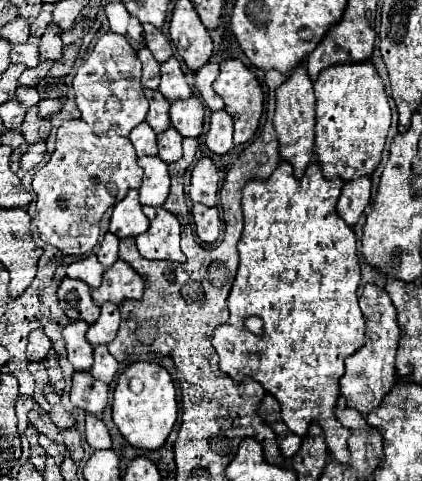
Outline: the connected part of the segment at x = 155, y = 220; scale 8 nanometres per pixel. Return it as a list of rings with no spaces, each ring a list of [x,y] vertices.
[[[143,207],[143,213],[149,217],[151,227],[147,229],[147,233],[141,233],[135,239],[141,257],[153,261],[165,259],[165,261],[185,263],[187,257],[179,249],[181,225],[177,217],[165,211],[163,207]]]

